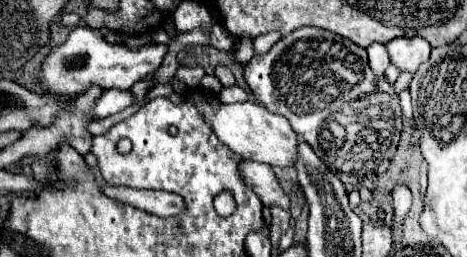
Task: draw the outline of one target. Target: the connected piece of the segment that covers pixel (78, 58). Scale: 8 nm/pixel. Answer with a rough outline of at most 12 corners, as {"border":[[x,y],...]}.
{"border":[[79,26],[37,78],[79,96],[87,84],[127,90],[157,70],[165,44],[111,46]]}

